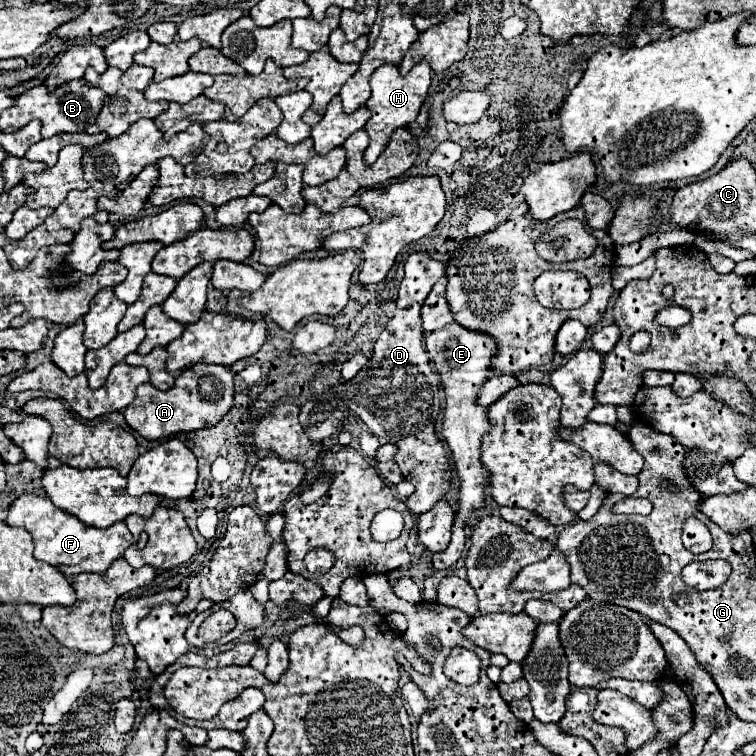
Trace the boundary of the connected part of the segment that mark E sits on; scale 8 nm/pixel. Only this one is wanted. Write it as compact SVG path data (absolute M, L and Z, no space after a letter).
M452 322L428 334L426 350L430 352L436 364L436 370L440 374L440 380L444 384L444 390L446 390L446 412L442 420L442 438L450 446L450 452L452 452L452 458L456 462L458 476L462 482L460 500L458 500L460 510L454 520L452 540L444 552L438 552L432 556L434 570L448 570L462 556L464 542L466 542L466 536L464 536L466 520L472 516L472 512L476 512L476 508L484 504L484 488L488 484L488 470L480 462L480 444L482 444L482 436L490 428L490 422L488 422L486 408L476 406L476 392L480 390L480 384L484 384L484 380L488 380L488 376L492 374L490 362L496 352L496 344L492 336L482 334L482 332L468 332L466 328L460 328L456 322Z

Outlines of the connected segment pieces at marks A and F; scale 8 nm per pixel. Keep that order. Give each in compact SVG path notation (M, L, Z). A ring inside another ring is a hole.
M194 364L184 370L176 384L162 392L152 384L144 384L136 388L134 402L124 410L124 418L132 430L136 430L146 440L160 440L180 432L194 432L200 428L208 428L218 424L234 402L234 380L232 372L226 366L216 364Z
M24 494L14 500L8 508L8 526L22 526L34 538L34 558L56 566L64 576L80 574L80 572L106 572L108 566L122 558L124 550L132 544L132 534L124 522L116 522L106 530L82 524L76 516L56 508L48 496Z

